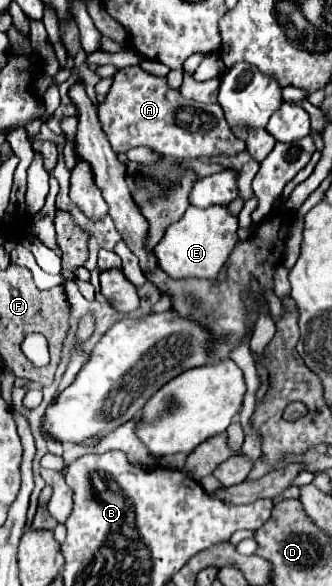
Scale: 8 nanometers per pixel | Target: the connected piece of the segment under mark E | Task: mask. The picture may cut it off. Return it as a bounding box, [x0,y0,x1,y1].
[154,205,238,279]

